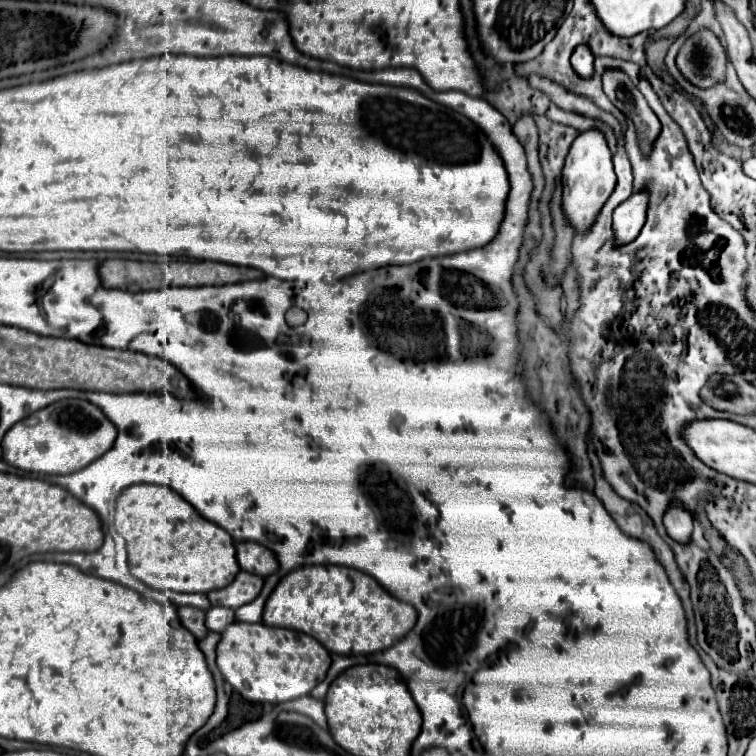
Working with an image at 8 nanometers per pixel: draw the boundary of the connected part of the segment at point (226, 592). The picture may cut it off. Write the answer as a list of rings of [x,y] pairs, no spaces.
[[[242,570],[242,572],[238,572],[238,576],[234,578],[232,584],[228,584],[222,590],[212,590],[208,594],[208,598],[210,598],[212,606],[226,606],[226,608],[236,610],[236,608],[252,602],[260,594],[262,586],[264,586],[262,576]]]

